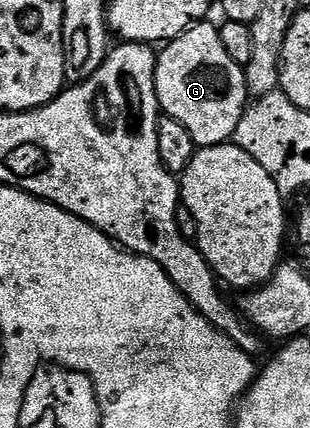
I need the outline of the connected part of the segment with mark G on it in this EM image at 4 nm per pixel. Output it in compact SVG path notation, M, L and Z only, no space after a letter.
M209 20L199 21L158 53L156 95L159 110L176 119L192 135L195 146L225 145L248 108L246 71L232 63L232 55L220 43L220 28Z

